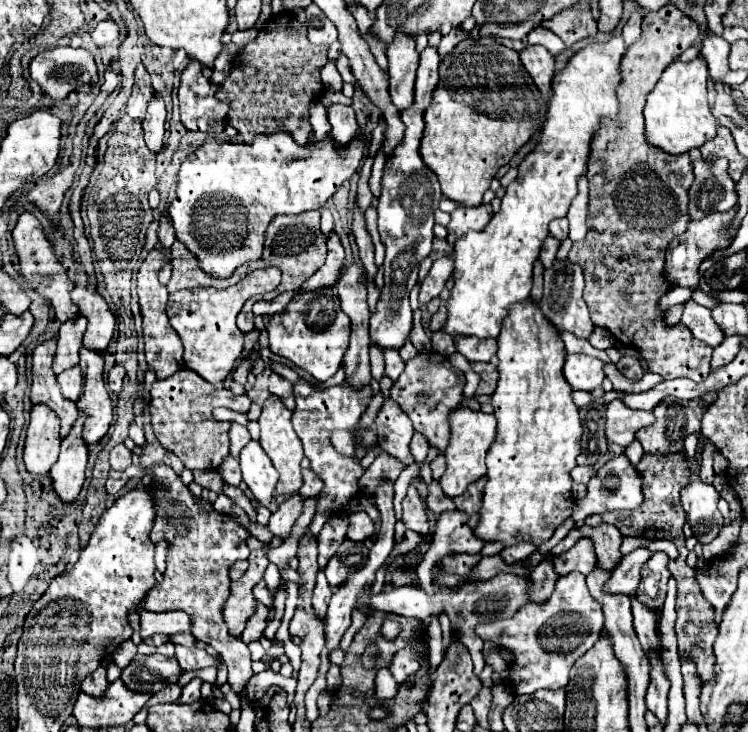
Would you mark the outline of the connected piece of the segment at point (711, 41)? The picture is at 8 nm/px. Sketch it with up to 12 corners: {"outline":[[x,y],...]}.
{"outline":[[711,35],[701,55],[709,63],[713,83],[729,73],[725,39]]}

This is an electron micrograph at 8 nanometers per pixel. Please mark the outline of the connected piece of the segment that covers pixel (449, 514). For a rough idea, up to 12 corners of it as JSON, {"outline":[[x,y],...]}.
{"outline":[[443,511],[429,551],[417,565],[421,587],[435,591],[429,571],[447,553],[481,551],[463,511]]}

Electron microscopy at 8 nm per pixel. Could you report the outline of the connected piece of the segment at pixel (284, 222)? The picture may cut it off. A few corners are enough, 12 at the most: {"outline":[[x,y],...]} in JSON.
{"outline":[[319,211],[279,215],[261,259],[279,267],[285,291],[299,289],[323,263]]}

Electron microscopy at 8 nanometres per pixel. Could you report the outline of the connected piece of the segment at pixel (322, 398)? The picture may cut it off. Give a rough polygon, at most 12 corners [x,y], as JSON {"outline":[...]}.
{"outline":[[293,385],[293,429],[323,481],[317,513],[341,515],[365,469],[331,445],[359,431],[371,387]]}

